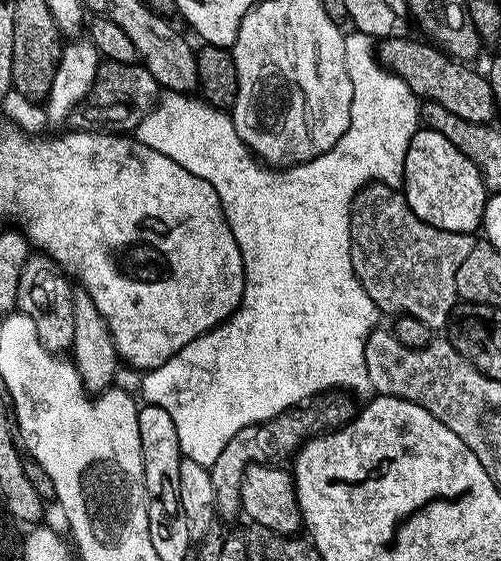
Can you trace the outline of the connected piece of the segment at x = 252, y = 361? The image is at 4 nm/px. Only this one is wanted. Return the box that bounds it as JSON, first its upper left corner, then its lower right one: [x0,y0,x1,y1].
[136,32,420,467]

